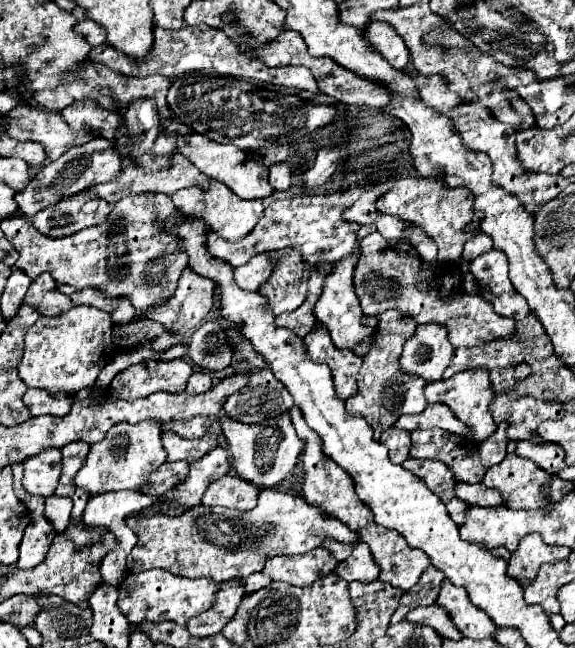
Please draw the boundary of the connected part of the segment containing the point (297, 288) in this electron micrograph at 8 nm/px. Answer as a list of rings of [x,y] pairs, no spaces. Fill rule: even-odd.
[[[288,248],[276,258],[270,278],[260,286],[260,294],[268,300],[268,310],[272,314],[292,312],[304,302],[312,268],[314,266],[294,248]]]

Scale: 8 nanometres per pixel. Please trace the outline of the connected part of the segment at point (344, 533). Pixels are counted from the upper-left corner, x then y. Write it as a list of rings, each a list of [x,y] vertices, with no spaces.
[[[264,488],[258,496],[258,506],[252,512],[236,512],[234,508],[196,506],[180,516],[130,516],[126,526],[138,536],[136,546],[128,554],[128,572],[162,568],[184,578],[210,578],[224,582],[230,578],[244,580],[252,572],[260,572],[272,556],[304,554],[322,544],[324,538],[334,538],[344,544],[356,544],[356,532],[344,528],[340,520],[324,516],[322,508],[306,504],[302,496]]]

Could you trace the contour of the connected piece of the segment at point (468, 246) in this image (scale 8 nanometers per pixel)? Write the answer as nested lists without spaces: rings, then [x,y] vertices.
[[[481,232],[464,245],[462,257],[467,261],[472,261],[482,253],[489,251],[493,247],[492,239]]]

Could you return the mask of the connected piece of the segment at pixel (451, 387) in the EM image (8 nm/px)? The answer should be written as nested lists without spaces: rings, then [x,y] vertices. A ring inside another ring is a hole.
[[[480,368],[478,370],[464,370],[464,372],[454,374],[448,380],[428,382],[424,386],[424,394],[426,394],[428,402],[446,404],[462,424],[468,424],[468,440],[470,442],[484,442],[496,430],[496,422],[492,420],[492,414],[488,412],[488,406],[494,398],[494,390],[492,390],[492,384],[488,380],[486,370],[480,370]]]

